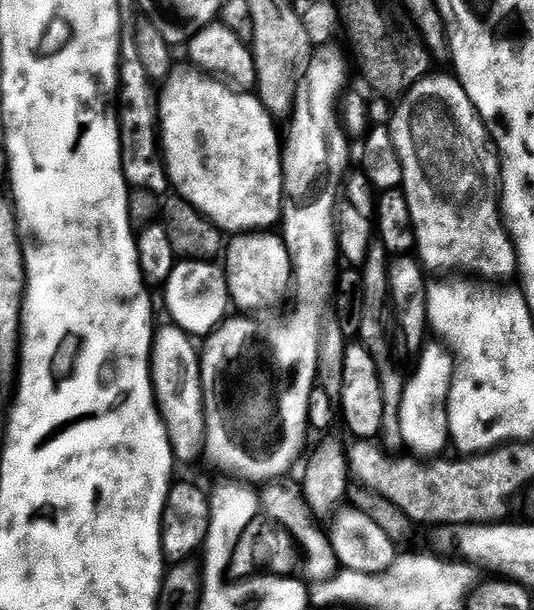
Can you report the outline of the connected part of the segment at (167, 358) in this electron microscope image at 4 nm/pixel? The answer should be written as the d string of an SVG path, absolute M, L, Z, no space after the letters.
M165 323L165 328L157 327L152 342L152 389L156 392L157 405L166 413L168 437L172 443L172 454L181 465L192 464L205 455L204 450L204 398L206 389L200 385L200 352L194 345L193 337L177 328L175 324Z

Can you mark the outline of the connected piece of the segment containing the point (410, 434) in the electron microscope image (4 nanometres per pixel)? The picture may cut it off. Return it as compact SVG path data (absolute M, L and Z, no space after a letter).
M436 344L430 345L423 352L416 372L410 382L407 381L403 387L400 402L400 421L405 447L415 457L424 460L439 457L450 442L448 396L455 359L443 345Z

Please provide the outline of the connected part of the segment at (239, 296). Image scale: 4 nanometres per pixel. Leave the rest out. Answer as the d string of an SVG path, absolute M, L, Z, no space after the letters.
M257 230L254 232L242 232L233 235L227 241L226 251L222 256L224 276L228 279L228 298L237 309L248 314L259 313L259 308L272 308L288 292L288 287L294 284L294 261L292 253L288 252L283 239L275 231Z

